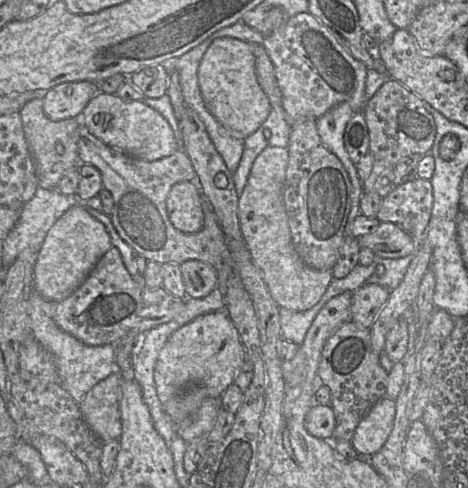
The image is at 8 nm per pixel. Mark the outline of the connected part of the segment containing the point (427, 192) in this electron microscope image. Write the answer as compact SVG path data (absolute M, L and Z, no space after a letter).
M415 178L396 186L382 198L376 219L393 223L418 239L430 221L432 207L431 181Z

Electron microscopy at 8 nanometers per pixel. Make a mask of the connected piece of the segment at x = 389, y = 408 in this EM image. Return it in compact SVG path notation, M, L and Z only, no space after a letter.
M387 397L371 408L357 426L350 442L359 457L371 457L379 452L392 431L395 414L395 401Z

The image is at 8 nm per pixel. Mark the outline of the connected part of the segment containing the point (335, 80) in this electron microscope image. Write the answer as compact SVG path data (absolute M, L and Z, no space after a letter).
M299 13L289 17L277 30L264 35L262 46L273 64L282 96L281 106L289 119L291 129L298 120L318 119L341 102L347 102L355 113L363 112L366 104L367 68L352 57L333 32L310 13Z

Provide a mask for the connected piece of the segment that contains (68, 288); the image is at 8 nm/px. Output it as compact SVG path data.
M82 202L68 209L50 228L37 254L33 270L33 290L47 300L59 302L73 294L101 257L112 247L105 227L83 207Z

